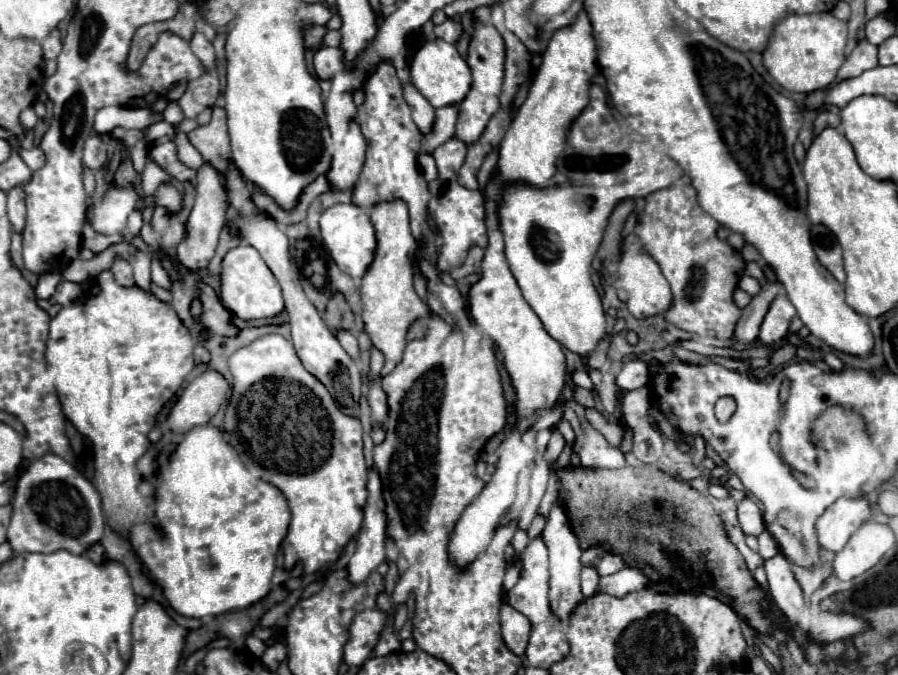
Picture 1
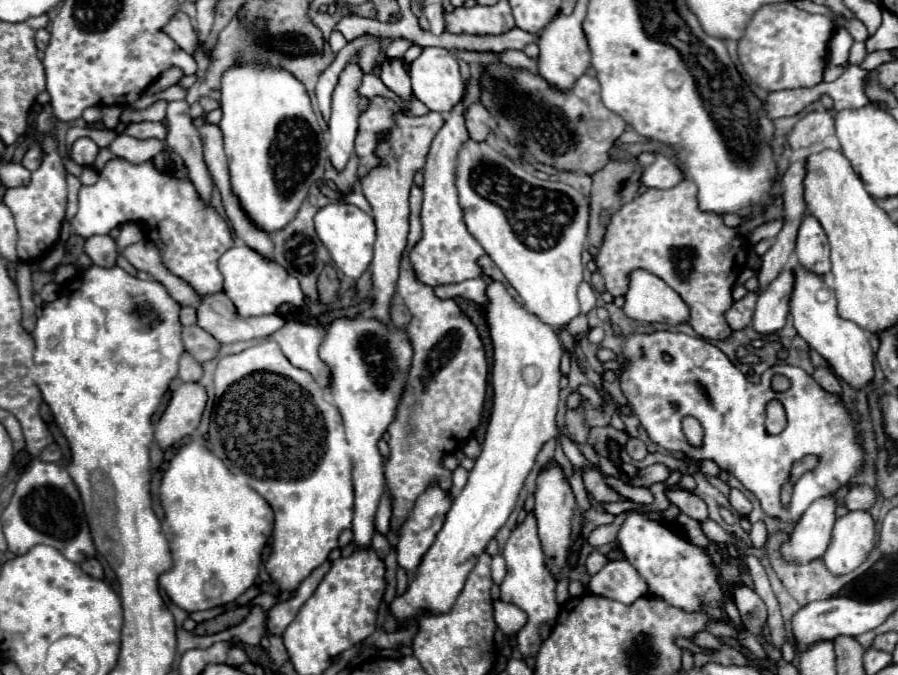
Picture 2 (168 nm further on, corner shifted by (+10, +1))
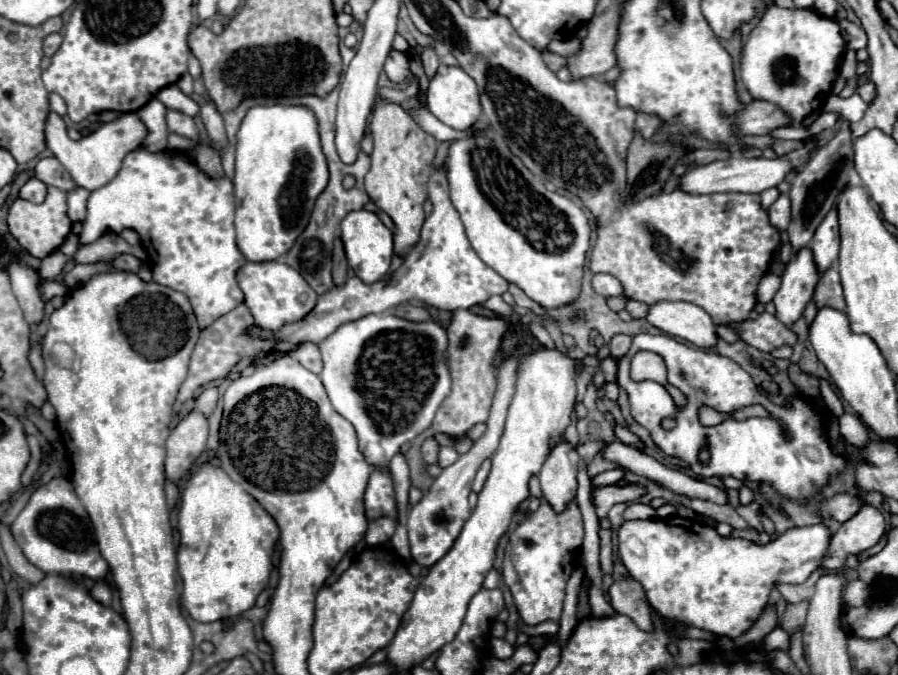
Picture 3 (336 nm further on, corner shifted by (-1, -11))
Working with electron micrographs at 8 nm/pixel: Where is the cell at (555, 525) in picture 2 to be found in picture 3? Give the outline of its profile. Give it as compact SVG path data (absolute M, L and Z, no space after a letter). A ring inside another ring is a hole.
M561 438L551 448L539 472L543 496L557 512L561 512L569 504L569 500L575 498L577 464L579 464L579 454L575 446Z

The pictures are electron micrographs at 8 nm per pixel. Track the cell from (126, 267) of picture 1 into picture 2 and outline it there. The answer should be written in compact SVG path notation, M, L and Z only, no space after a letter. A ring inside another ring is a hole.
M90 236L84 242L84 252L90 256L92 264L102 268L116 266L116 242L110 236Z

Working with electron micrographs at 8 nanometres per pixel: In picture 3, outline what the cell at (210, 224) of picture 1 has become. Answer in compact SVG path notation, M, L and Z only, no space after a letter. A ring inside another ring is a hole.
M167 110L165 118L167 118L169 132L175 132L175 134L181 134L185 138L199 142L199 132L197 132L195 120L191 116L185 116L183 112L177 112L177 110Z

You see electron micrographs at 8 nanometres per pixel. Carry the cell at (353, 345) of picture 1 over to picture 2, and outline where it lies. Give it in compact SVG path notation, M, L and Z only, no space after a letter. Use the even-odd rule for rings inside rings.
M238 244L228 252L224 252L218 260L218 268L224 276L224 294L232 300L242 318L276 314L276 310L282 304L290 304L294 308L306 308L306 298L300 290L298 280L294 280L278 262L274 260L270 262L258 256L258 252L254 252L244 244Z

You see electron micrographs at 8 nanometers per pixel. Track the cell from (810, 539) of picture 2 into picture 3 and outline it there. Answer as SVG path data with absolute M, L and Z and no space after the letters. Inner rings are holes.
M671 516L665 520L627 520L621 524L617 536L621 562L629 570L629 576L643 586L649 604L659 616L729 638L737 638L753 626L767 606L769 592L775 584L805 582L809 574L819 568L831 540L831 532L823 524L815 524L805 528L789 528L779 538L767 544L757 544L745 538L723 538L715 528L681 516Z

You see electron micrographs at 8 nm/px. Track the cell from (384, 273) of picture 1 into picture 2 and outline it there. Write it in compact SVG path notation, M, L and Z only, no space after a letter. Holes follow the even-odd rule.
M402 112L396 114L396 126L392 128L392 136L378 144L376 154L382 158L384 166L374 168L368 176L360 180L362 194L372 206L372 218L376 222L376 242L374 242L374 258L370 264L372 272L372 288L374 288L374 302L370 308L370 318L388 324L392 300L396 296L396 282L400 272L400 258L402 250L406 248L408 236L408 194L412 188L412 176L416 170L424 168L426 154L438 130L442 128L444 118L440 112L428 112L424 116L406 116Z

